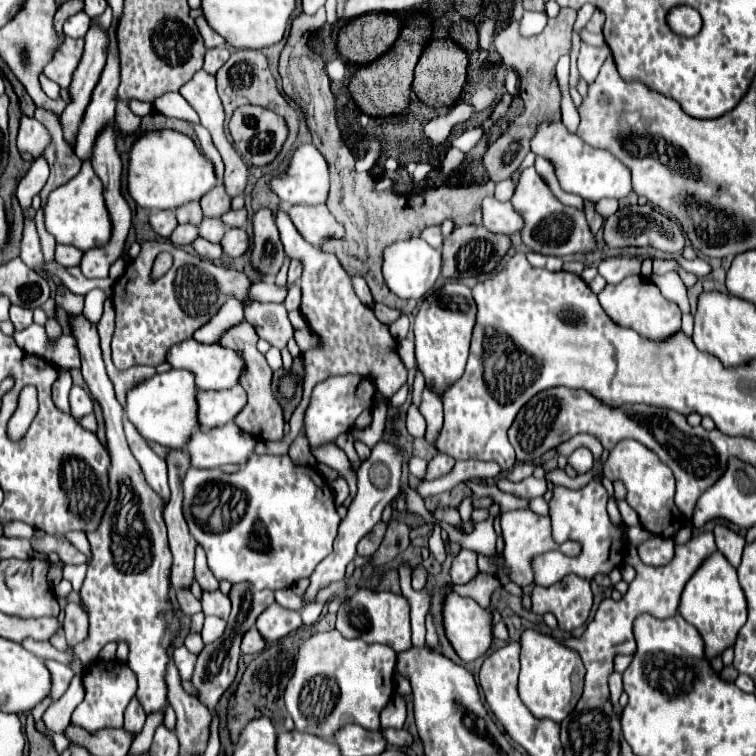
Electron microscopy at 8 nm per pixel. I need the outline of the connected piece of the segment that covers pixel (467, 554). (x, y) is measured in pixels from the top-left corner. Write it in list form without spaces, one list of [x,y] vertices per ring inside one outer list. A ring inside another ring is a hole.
[[[460,550],[450,566],[452,584],[466,584],[472,576],[478,574],[478,554],[472,550]]]

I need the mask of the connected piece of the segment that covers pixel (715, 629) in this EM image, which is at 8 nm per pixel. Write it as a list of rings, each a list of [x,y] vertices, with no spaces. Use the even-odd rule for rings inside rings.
[[[720,552],[712,554],[706,564],[696,570],[696,576],[688,580],[678,612],[686,622],[696,626],[696,630],[704,638],[704,654],[708,660],[720,656],[726,648],[734,646],[740,628],[746,624],[746,598],[738,584],[736,570]]]

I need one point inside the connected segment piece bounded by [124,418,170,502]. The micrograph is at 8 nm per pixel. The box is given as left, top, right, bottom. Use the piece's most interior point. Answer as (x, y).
(154, 468)

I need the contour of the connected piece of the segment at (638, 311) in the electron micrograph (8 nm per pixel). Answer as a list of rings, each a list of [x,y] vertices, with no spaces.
[[[638,274],[626,276],[620,284],[614,284],[614,286],[608,284],[598,294],[598,300],[600,300],[604,312],[616,324],[626,326],[626,328],[634,328],[640,336],[644,336],[648,340],[664,340],[670,334],[680,330],[680,308],[678,308],[678,304],[666,300],[660,294],[656,284],[652,284],[650,280],[646,280],[646,278],[638,276]]]

